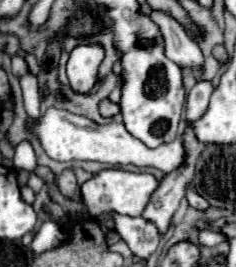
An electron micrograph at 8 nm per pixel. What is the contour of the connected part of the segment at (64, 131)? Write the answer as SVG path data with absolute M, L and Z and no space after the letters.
M47 108L37 120L25 124L25 130L31 132L47 156L53 160L97 160L105 164L135 164L135 166L153 166L163 172L173 172L185 162L183 140L175 138L165 146L147 148L141 140L133 138L123 126L121 112L115 116L115 122L101 126L89 118L75 116L61 108Z

